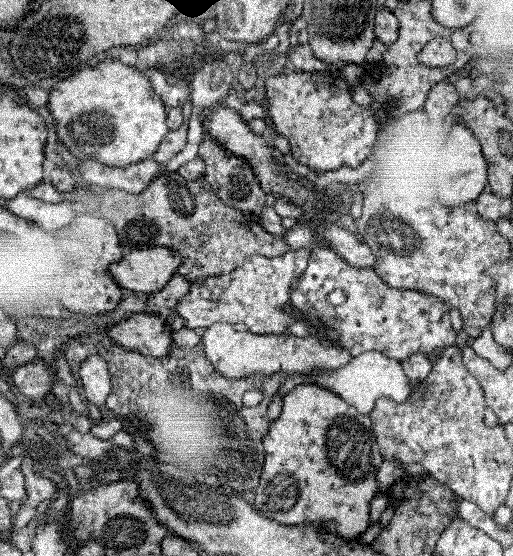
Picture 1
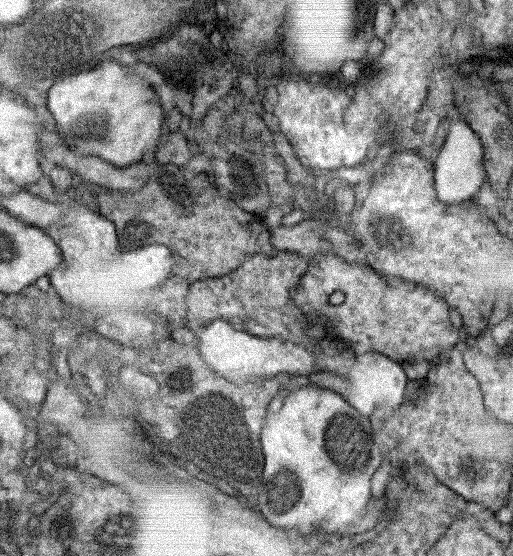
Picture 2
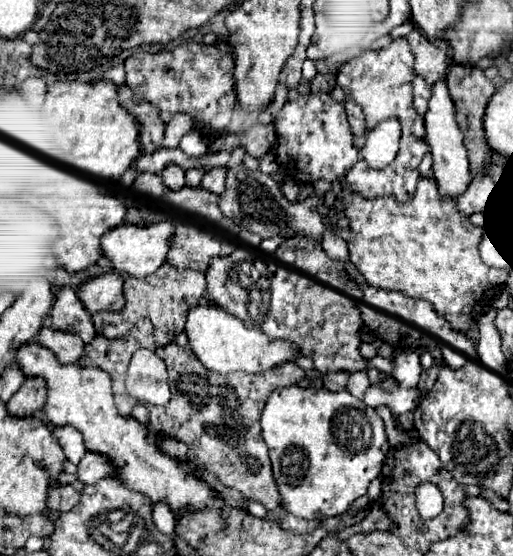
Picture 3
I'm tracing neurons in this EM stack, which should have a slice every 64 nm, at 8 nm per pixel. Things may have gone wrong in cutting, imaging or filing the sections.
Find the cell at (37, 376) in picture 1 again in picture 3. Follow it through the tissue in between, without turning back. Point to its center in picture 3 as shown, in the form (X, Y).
(33, 395)

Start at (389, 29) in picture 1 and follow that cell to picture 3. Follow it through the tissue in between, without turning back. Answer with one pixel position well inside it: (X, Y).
(379, 0)

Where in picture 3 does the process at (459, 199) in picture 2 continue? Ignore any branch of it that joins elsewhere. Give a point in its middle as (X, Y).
(451, 163)

